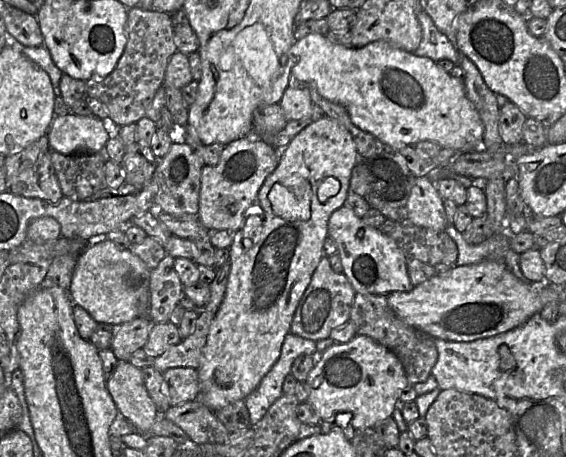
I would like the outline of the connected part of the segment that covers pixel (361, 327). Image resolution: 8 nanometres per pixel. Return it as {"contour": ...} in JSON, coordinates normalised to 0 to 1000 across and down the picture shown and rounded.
{"contour":[[[629,641],[618,702],[631,733],[645,733],[693,768],[708,790],[724,845],[756,829],[774,786],[767,740],[721,711],[687,670],[684,646]]]}

